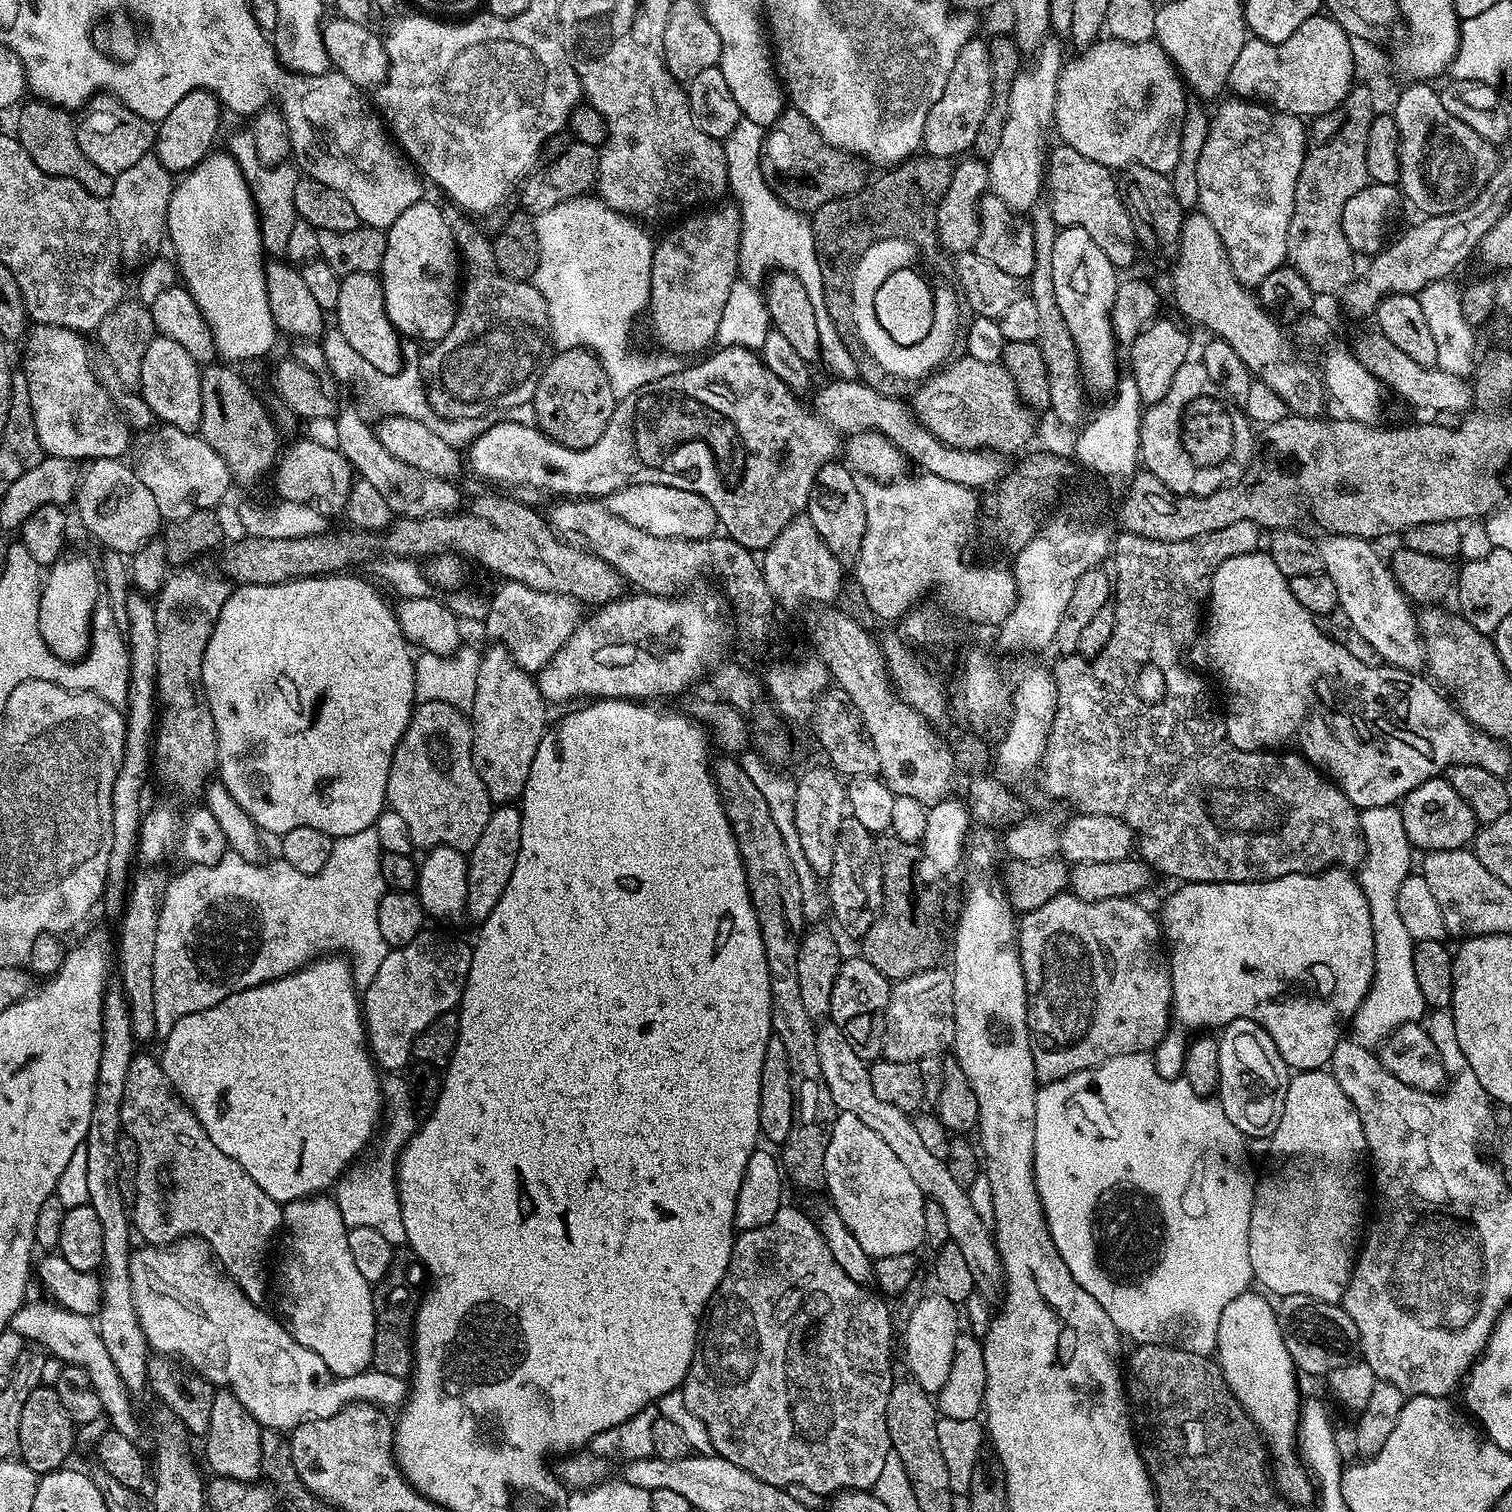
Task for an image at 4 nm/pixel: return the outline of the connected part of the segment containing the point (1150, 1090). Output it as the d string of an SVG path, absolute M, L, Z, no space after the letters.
M1139 1052L1138 1054L1126 1054L1125 1056L1115 1056L1110 1058L1104 1064L1099 1064L1097 1068L1087 1068L1085 1072L1079 1072L1073 1076L1067 1076L1061 1080L1055 1080L1049 1084L1037 1087L1036 1089L1036 1121L1034 1122L1034 1178L1036 1179L1036 1189L1040 1195L1042 1202L1042 1210L1044 1217L1048 1223L1048 1233L1056 1247L1056 1253L1062 1258L1062 1262L1070 1270L1070 1274L1074 1278L1074 1282L1078 1286L1082 1286L1082 1290L1086 1290L1086 1294L1090 1294L1090 1298L1098 1298L1098 1306L1102 1306L1102 1310L1106 1310L1106 1314L1110 1314L1110 1322L1114 1322L1114 1326L1125 1337L1128 1336L1137 1345L1141 1344L1159 1344L1167 1341L1168 1330L1172 1330L1179 1323L1184 1325L1183 1347L1201 1354L1212 1354L1216 1350L1216 1335L1218 1334L1218 1318L1222 1318L1222 1310L1226 1310L1226 1306L1230 1303L1230 1298L1238 1298L1238 1294L1249 1291L1250 1285L1253 1283L1252 1267L1250 1266L1250 1210L1254 1202L1254 1175L1248 1169L1250 1165L1250 1157L1245 1152L1245 1136L1238 1130L1238 1126L1234 1126L1234 1122L1230 1122L1230 1118L1226 1118L1223 1106L1220 1105L1219 1099L1199 1096L1194 1093L1189 1084L1181 1079L1167 1080L1162 1078L1156 1071L1156 1061L1149 1053Z

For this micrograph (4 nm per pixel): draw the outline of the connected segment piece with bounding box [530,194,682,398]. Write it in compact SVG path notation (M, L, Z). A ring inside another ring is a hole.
M592 194L575 196L566 202L558 202L558 206L550 206L550 210L539 213L534 220L534 229L537 236L537 264L533 270L530 282L542 294L542 298L546 298L546 306L550 314L550 326L552 327L552 344L557 349L566 348L587 348L602 362L602 366L606 370L606 374L610 378L610 390L614 390L617 398L634 394L634 390L642 390L642 386L646 386L650 382L658 382L658 378L666 378L666 374L674 374L681 371L681 357L663 350L655 350L647 356L644 352L628 352L628 335L632 332L632 323L636 320L636 315L648 307L648 299L650 298L650 274L652 273L652 249L654 240L648 237L648 232L641 221L631 217L624 216L618 210L614 210L610 206L606 206L604 201Z

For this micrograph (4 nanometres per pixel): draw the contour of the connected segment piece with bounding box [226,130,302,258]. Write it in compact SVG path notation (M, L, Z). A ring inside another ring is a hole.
M251 131L240 132L226 145L227 151L236 159L246 182L252 191L256 203L256 213L260 216L260 233L264 243L264 251L269 257L287 257L288 247L292 244L292 235L296 232L298 217L294 206L294 190L302 178L299 167L291 168L291 163L263 164L258 158L258 150L254 150L254 138Z

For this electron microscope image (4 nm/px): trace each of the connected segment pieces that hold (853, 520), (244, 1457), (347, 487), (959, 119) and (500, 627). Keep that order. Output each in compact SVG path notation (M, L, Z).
M836 463L823 464L818 470L816 481L810 490L806 514L810 518L810 522L814 522L814 530L818 530L822 542L826 542L826 546L830 546L830 554L834 554L834 558L838 558L840 567L845 570L852 570L855 569L858 562L858 554L862 550L862 538L866 534L866 506L862 502L860 486L853 469L847 463Z
M220 1390L212 1397L210 1406L210 1430L203 1437L204 1456L208 1459L211 1470L217 1476L234 1478L247 1484L259 1481L262 1473L262 1446L260 1445L260 1423L253 1418L250 1410L234 1398L234 1394L227 1390Z
M296 440L289 448L287 445L277 459L274 477L280 500L309 504L324 517L333 518L345 511L354 481L354 469L339 448L328 444L319 444L316 440Z
M974 38L962 46L962 54L958 54L958 62L954 62L950 78L946 78L946 90L942 90L942 98L930 106L924 127L923 151L929 156L963 157L971 149L974 138L978 138L978 126L982 126L982 118L986 118L986 110L991 101L988 40Z
M510 580L501 585L488 600L488 614L482 621L482 627L493 636L491 638L493 641L503 644L508 649L508 653L512 655L519 668L525 668L527 672L533 674L538 673L542 670L542 666L546 666L546 662L550 662L550 658L554 658L554 654L558 654L558 650L562 650L562 646L566 646L574 630L582 623L582 615L580 616L582 604L570 596L539 592L517 580Z

